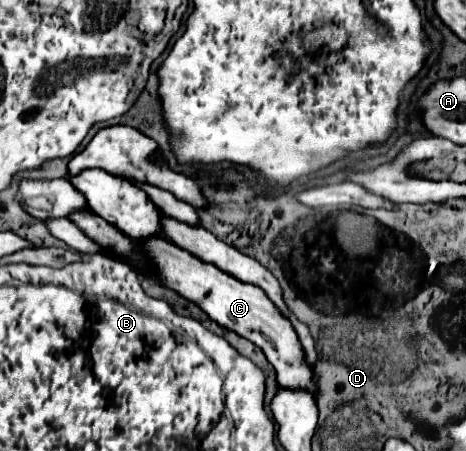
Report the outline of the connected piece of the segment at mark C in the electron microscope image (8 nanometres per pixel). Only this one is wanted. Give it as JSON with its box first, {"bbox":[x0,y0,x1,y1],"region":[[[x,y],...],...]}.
{"bbox":[141,236,317,394],"region":[[[153,236],[153,240],[141,240],[141,248],[149,252],[149,264],[151,268],[157,268],[157,276],[161,276],[161,280],[153,280],[155,284],[165,286],[195,302],[211,320],[229,328],[231,332],[237,332],[239,336],[247,338],[257,348],[261,348],[267,360],[273,364],[277,372],[277,382],[281,386],[301,388],[315,394],[317,388],[311,380],[313,370],[303,362],[303,350],[295,330],[291,328],[289,320],[279,314],[279,310],[273,306],[273,302],[265,296],[261,288],[235,280],[227,272],[221,272],[213,264],[201,262],[199,258],[191,256],[189,252],[177,248],[175,244],[159,236]]]}

